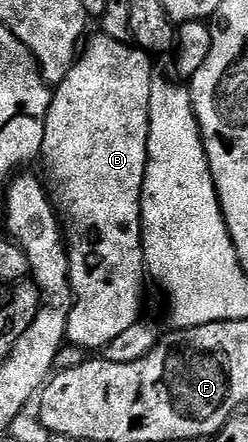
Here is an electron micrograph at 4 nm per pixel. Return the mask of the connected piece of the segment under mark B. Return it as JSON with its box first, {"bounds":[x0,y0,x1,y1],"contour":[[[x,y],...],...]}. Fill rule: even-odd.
{"bounds":[40,32,156,352],"contour":[[[101,32],[95,33],[94,39],[91,37],[89,41],[85,43],[84,49],[81,51],[80,57],[77,62],[74,63],[74,67],[68,72],[68,76],[60,83],[59,86],[53,87],[52,97],[50,99],[50,107],[46,113],[46,123],[44,124],[44,144],[42,145],[42,152],[40,155],[40,163],[46,169],[44,173],[44,185],[49,193],[51,202],[54,203],[54,209],[58,212],[60,219],[60,225],[64,231],[64,237],[67,243],[67,254],[69,256],[69,270],[70,270],[70,287],[72,291],[72,300],[69,314],[68,328],[66,329],[67,341],[78,347],[79,349],[90,352],[98,352],[104,350],[108,343],[120,336],[125,329],[130,328],[132,324],[140,320],[140,308],[142,306],[142,292],[144,290],[144,280],[147,281],[148,271],[146,269],[146,257],[142,251],[142,185],[144,184],[144,176],[146,175],[146,161],[148,160],[148,132],[150,131],[150,121],[148,120],[148,102],[152,96],[152,80],[156,76],[156,70],[152,63],[151,55],[147,54],[144,50],[139,50],[137,46],[130,42],[121,42],[120,40],[112,40],[108,35]]]}

